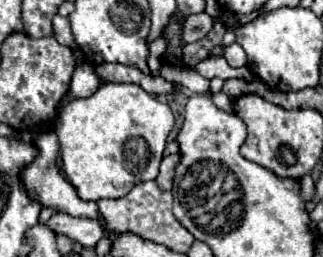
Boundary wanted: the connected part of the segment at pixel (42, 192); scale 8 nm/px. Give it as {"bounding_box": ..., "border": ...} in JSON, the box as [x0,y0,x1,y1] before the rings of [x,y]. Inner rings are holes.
{"bounding_box":[20,132,100,220],"border":[[[44,132],[40,134],[34,144],[40,148],[40,156],[28,166],[24,168],[24,172],[20,172],[22,180],[24,180],[24,186],[28,188],[30,196],[34,200],[38,200],[42,206],[52,206],[54,210],[58,212],[66,212],[66,214],[72,214],[72,216],[80,216],[80,218],[98,218],[100,220],[100,212],[96,208],[96,202],[86,202],[86,200],[80,200],[76,190],[72,188],[72,184],[68,184],[66,178],[62,178],[58,174],[58,168],[56,168],[56,158],[58,158],[58,136],[54,132]]]}

